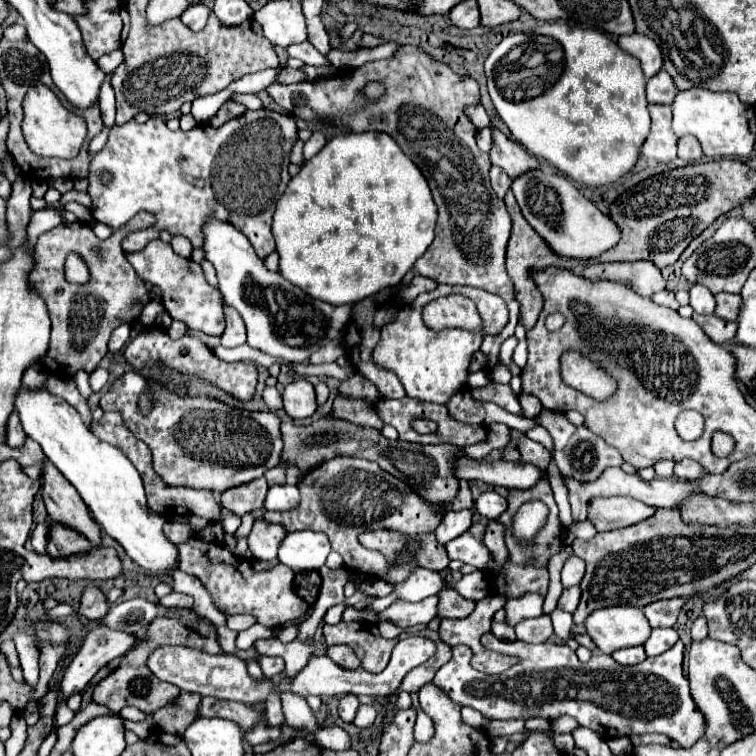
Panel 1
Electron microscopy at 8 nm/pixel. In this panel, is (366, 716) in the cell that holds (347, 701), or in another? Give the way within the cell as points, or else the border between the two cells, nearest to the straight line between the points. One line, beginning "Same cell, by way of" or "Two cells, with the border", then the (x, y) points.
Two cells, with the border (353, 723), (356, 713), (358, 712), (358, 707), (363, 702)

